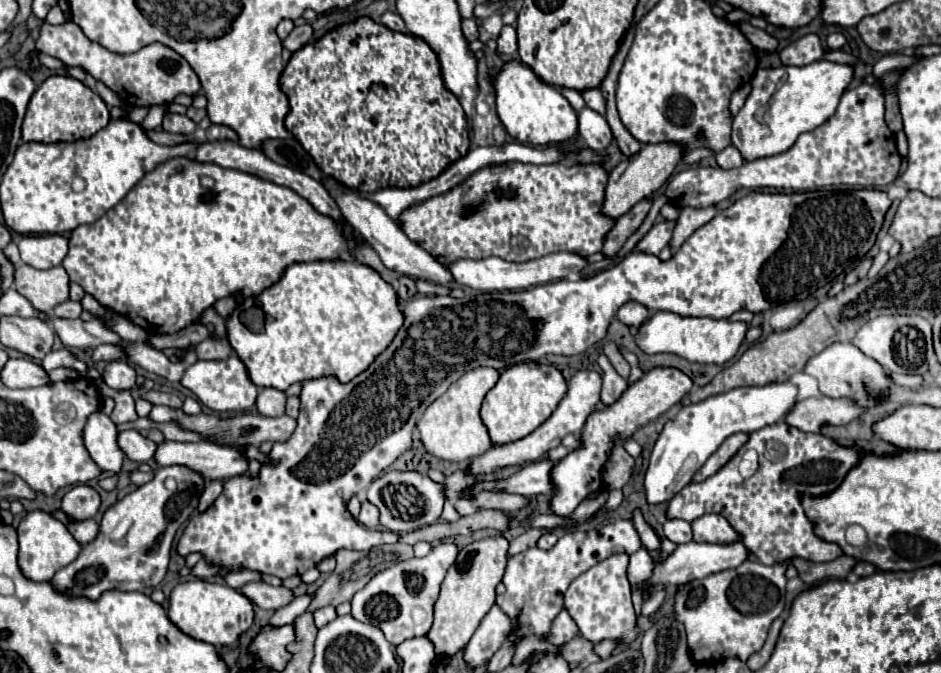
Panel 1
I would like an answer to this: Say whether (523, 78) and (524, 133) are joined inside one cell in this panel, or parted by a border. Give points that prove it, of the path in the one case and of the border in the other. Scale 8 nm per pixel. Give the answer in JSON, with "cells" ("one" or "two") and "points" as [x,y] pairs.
{"cells":"one","points":[[525,88],[524,124]]}

